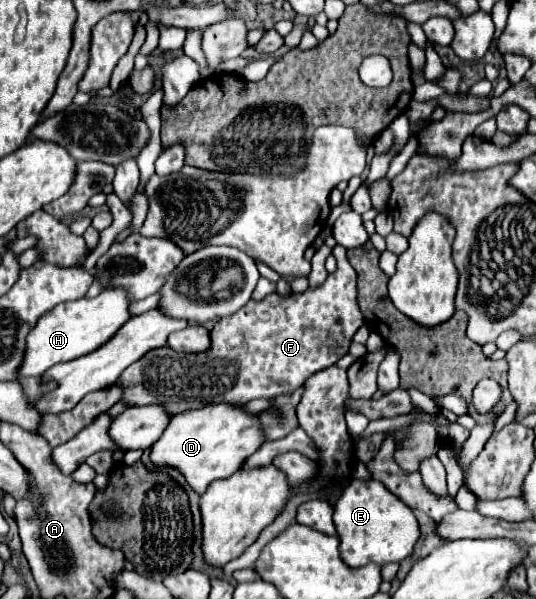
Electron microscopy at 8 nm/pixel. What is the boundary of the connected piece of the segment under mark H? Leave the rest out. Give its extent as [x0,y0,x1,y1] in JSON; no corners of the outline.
[19,287,131,377]

